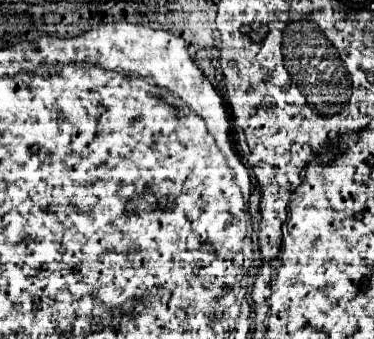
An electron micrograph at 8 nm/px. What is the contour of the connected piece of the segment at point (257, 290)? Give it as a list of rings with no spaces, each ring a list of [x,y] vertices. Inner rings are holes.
[[[255,280],[253,290],[250,294],[250,298],[252,299],[253,303],[256,306],[262,304],[270,295],[269,287],[268,287],[268,285],[265,285],[265,284],[267,284],[266,281]],[[263,288],[264,288],[264,290],[263,290]],[[265,289],[267,289],[267,292]]]

